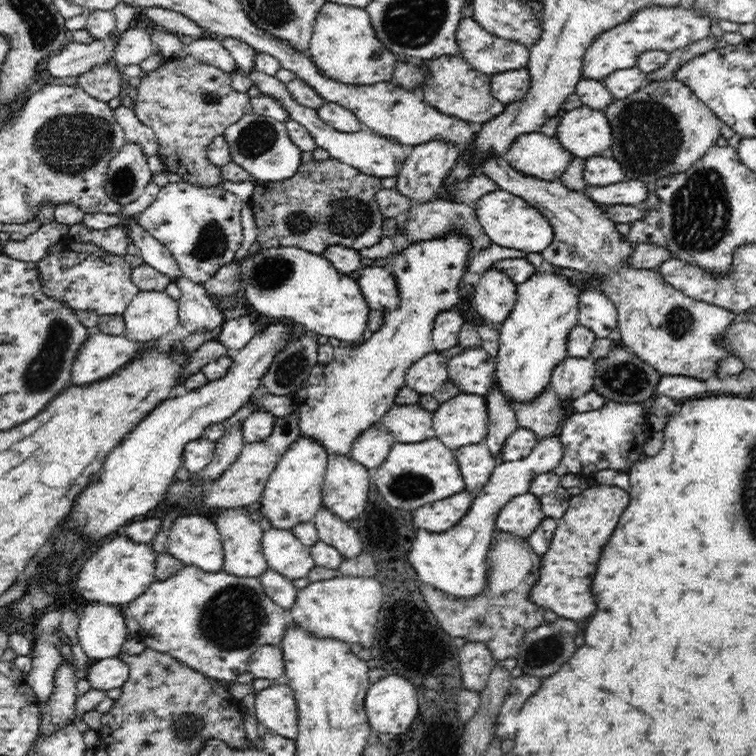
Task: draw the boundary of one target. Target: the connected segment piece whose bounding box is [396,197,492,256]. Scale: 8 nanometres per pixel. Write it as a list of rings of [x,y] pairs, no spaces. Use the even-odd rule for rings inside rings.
[[[438,197],[432,202],[414,203],[406,213],[403,213],[398,218],[396,233],[406,237],[406,240],[410,243],[417,243],[423,240],[443,237],[450,231],[460,231],[464,237],[470,239],[470,243],[472,243],[470,256],[474,256],[476,252],[488,248],[492,243],[484,232],[473,206],[448,201],[444,197]]]

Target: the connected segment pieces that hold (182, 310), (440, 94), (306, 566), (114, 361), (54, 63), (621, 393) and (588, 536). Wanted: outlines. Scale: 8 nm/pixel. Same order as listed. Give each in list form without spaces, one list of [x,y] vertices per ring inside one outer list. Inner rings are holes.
[[[183,275],[175,283],[182,290],[182,297],[177,300],[179,323],[188,332],[210,332],[225,321],[203,283],[192,282]]]
[[[440,57],[418,61],[429,70],[429,80],[418,90],[418,94],[422,94],[422,99],[440,112],[464,119],[475,126],[502,114],[506,105],[492,95],[491,76],[476,71],[464,57]]]
[[[271,528],[260,541],[268,567],[289,580],[306,578],[316,567],[310,547],[288,530]]]
[[[90,330],[72,366],[72,384],[84,386],[104,380],[132,362],[144,350],[144,343],[128,340],[124,336],[104,334]]]
[[[120,36],[96,39],[91,44],[73,42],[66,45],[57,56],[47,61],[46,70],[52,78],[77,77],[94,69],[113,57]]]
[[[622,345],[614,346],[607,356],[595,359],[597,371],[594,390],[604,395],[607,401],[636,402],[648,404],[655,396],[661,374],[648,363],[638,358],[634,353],[628,353]]]
[[[592,485],[570,500],[568,510],[557,520],[550,548],[541,557],[539,576],[528,592],[530,601],[544,610],[554,611],[560,618],[578,621],[592,617],[596,600],[592,594],[592,576],[612,532],[630,503],[630,494],[616,486]]]

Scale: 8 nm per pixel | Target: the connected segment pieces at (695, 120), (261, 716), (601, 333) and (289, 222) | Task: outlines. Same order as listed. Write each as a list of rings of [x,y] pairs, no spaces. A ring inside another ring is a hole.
[[[678,80],[657,81],[647,84],[641,90],[623,99],[613,99],[604,114],[612,127],[612,147],[607,155],[616,159],[624,175],[629,179],[639,180],[654,185],[658,179],[683,173],[712,149],[720,137],[722,122],[702,102],[688,86]]]
[[[277,681],[255,693],[255,715],[272,733],[295,740],[299,729],[294,691],[286,681]]]
[[[582,291],[578,304],[579,324],[589,328],[597,338],[606,338],[617,327],[617,308],[604,293],[600,291]]]
[[[334,158],[302,163],[292,178],[278,182],[257,181],[250,200],[260,248],[295,246],[322,253],[332,245],[359,251],[379,243],[383,214],[375,194],[383,187],[380,178],[364,174]]]

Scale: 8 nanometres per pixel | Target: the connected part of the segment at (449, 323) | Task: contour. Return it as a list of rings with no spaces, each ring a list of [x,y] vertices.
[[[444,310],[436,316],[432,324],[431,338],[436,351],[450,350],[458,346],[459,332],[464,324],[457,310]]]

